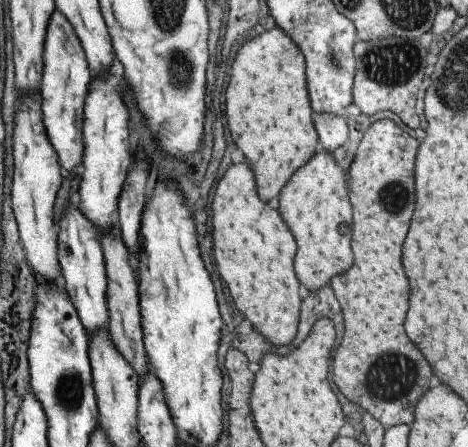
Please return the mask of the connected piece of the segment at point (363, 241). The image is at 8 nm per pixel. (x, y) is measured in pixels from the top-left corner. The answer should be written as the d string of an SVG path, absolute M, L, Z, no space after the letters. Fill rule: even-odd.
M379 119L373 122L367 130L363 133L357 148L355 149L354 156L351 158L349 164L345 166L345 175L347 183L347 198L349 199L352 210L352 223L351 223L351 238L350 248L353 254L353 266L339 274L339 276L333 276L331 278L331 290L341 306L341 312L343 312L343 318L345 318L345 328L343 328L343 338L339 342L335 354L333 354L333 360L331 360L331 380L337 388L337 393L345 397L345 400L352 402L355 406L359 406L361 411L370 414L377 422L380 422L384 428L395 426L399 424L411 424L413 420L413 402L423 394L423 390L427 390L429 386L429 378L431 378L431 370L429 370L429 364L425 362L425 358L421 356L421 352L409 342L409 338L405 336L403 332L403 318L405 318L405 312L407 312L407 278L403 274L403 268L401 268L401 242L405 238L405 232L407 232L407 222L411 218L411 212L413 212L413 156L415 156L415 150L417 150L417 140L413 136L403 132L401 128L398 128L393 121L389 119Z

